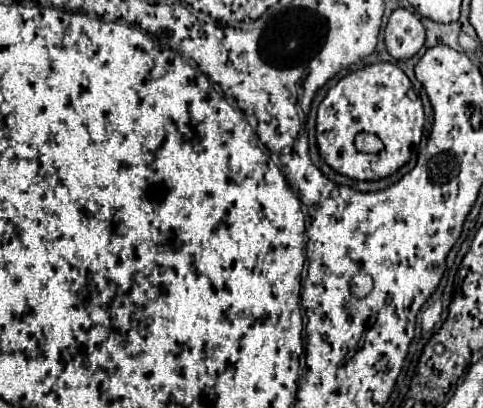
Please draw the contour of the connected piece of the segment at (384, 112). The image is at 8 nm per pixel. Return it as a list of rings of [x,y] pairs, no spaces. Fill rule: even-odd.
[[[375,63],[345,75],[317,111],[317,145],[325,163],[341,175],[359,181],[377,181],[393,175],[403,167],[415,145],[419,145],[425,127],[421,99],[411,91],[409,77],[393,63]],[[357,133],[375,133],[385,143],[381,153],[365,155],[353,145]]]

